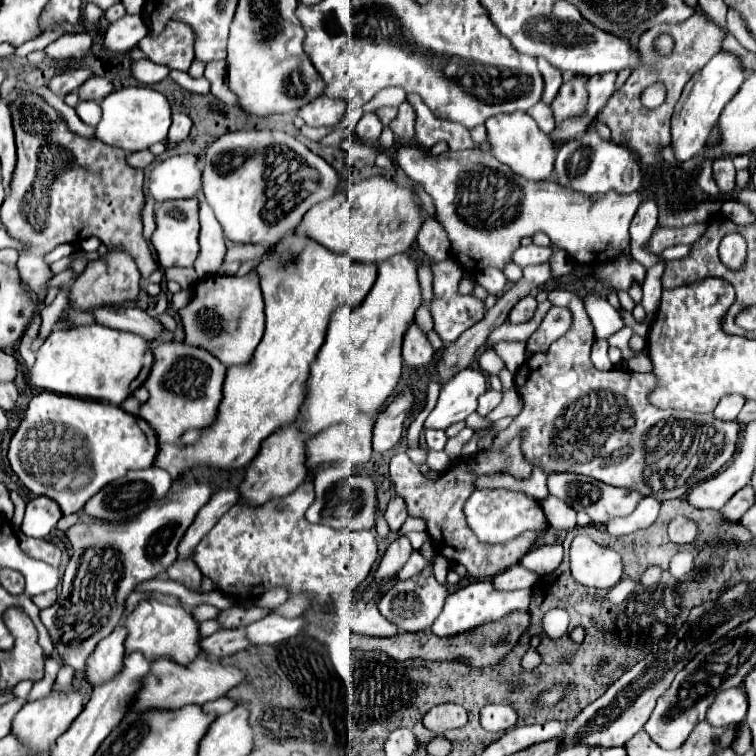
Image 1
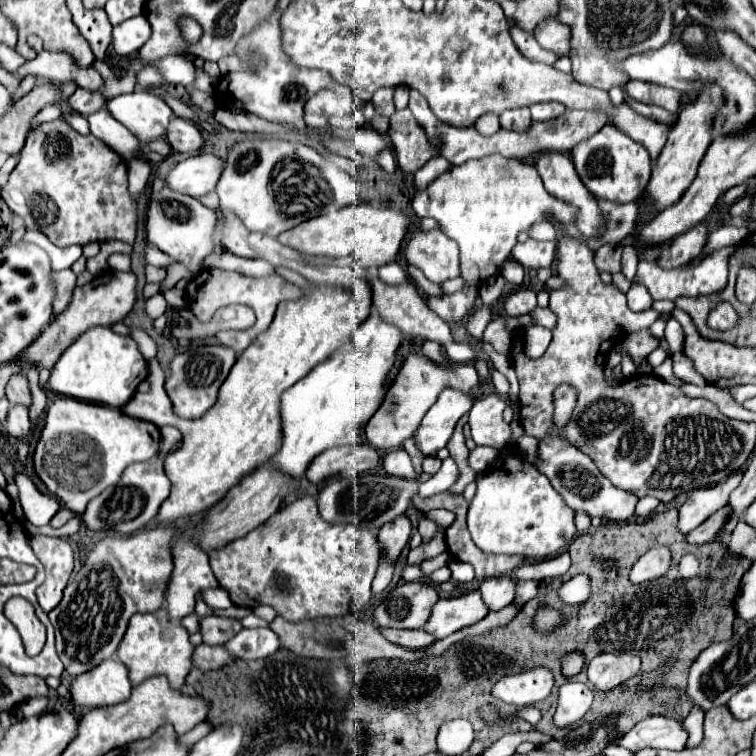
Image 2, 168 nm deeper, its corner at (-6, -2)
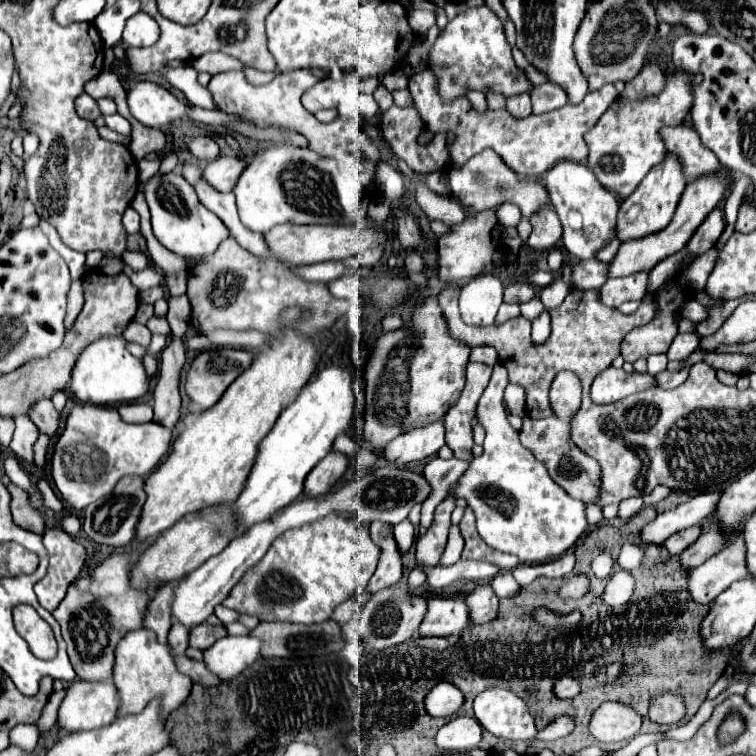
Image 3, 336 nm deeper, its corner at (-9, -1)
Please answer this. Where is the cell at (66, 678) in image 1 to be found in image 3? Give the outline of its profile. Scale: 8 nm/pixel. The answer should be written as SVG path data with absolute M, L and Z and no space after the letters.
M62 689L62 691L50 695L50 699L48 699L44 711L42 711L42 719L38 719L38 723L36 723L42 733L46 733L46 731L56 723L56 713L58 713L58 707L60 707L60 703L62 703L62 699L64 699L64 693L66 693L66 691Z

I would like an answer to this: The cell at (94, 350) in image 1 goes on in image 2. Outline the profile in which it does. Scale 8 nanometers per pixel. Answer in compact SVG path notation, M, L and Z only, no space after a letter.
M91 328L77 342L73 342L63 356L57 360L51 378L49 390L85 400L107 404L113 408L123 408L135 394L137 384L147 378L147 362L137 350L137 344L131 336L115 334L111 328Z

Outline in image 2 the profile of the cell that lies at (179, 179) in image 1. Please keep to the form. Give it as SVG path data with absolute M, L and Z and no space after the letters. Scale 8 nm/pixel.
M199 154L179 162L169 174L167 184L183 194L193 198L205 196L215 190L225 162L213 154Z

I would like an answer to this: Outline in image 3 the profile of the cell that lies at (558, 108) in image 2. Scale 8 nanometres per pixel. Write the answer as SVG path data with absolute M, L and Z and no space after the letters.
M544 83L538 85L536 91L532 91L532 111L534 113L546 113L560 109L568 103L568 93L556 85L556 83Z

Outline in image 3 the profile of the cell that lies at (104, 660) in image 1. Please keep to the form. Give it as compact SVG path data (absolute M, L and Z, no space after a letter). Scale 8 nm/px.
M74 679L58 709L58 725L66 731L96 729L112 723L120 707L120 693L112 681Z

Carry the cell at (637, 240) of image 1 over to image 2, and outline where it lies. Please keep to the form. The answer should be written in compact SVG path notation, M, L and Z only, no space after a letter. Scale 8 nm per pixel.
M605 124L605 128L601 128L589 140L579 142L571 152L571 158L577 168L577 174L581 176L583 184L589 188L591 194L595 194L601 200L611 200L617 204L637 200L639 192L643 192L651 176L651 158L645 146L631 140L619 128L613 128L609 124Z

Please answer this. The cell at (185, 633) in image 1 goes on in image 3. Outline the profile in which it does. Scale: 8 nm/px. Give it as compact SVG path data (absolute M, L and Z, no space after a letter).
M146 627L130 631L118 643L112 679L120 691L118 717L126 713L140 713L148 705L148 701L154 699L156 695L162 695L164 715L170 715L170 711L174 711L180 703L184 703L184 699L190 695L190 689L192 689L192 681L178 671L170 645L160 643L156 635Z

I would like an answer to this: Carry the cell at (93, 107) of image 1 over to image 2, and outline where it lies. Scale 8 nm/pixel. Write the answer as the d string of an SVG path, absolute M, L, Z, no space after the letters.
M107 108L97 110L87 120L91 124L91 134L97 136L99 140L103 140L111 150L121 154L123 158L131 160L131 158L139 158L143 154L141 144L137 144L137 140L133 140L133 134L127 132L127 128L123 124L119 124L109 114Z

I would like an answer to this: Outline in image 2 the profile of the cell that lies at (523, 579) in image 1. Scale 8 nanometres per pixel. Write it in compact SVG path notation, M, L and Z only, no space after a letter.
M497 576L493 580L481 582L479 592L481 592L481 598L485 600L489 612L501 610L513 602L515 580L513 580L513 576Z

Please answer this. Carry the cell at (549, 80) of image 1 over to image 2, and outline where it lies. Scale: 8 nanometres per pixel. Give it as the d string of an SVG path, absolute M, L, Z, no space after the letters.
M509 20L509 28L511 28L511 36L513 36L513 42L517 46L517 50L529 58L529 60L537 60L537 62L543 62L543 64L553 64L557 60L557 54L555 52L549 52L545 48L541 48L537 44L537 40L533 38L531 32L525 32L521 30L513 20Z

